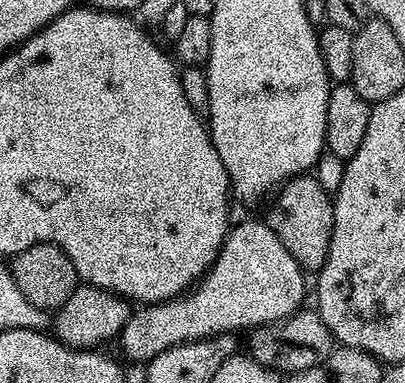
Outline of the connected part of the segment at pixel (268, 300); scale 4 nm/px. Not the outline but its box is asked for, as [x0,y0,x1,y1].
[118,219,306,365]

